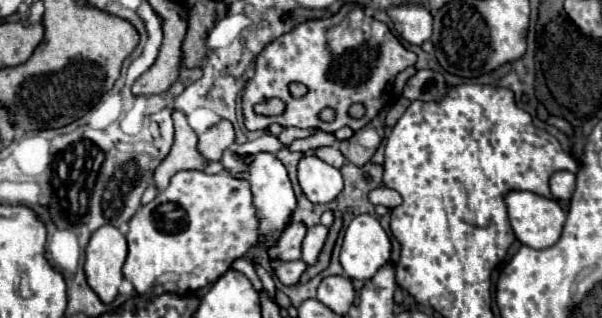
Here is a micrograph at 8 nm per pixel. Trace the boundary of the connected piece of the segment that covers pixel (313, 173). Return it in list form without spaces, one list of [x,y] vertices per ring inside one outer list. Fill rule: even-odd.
[[[315,155],[303,157],[299,161],[297,177],[303,193],[311,203],[329,203],[343,189],[343,179],[339,169],[327,165]]]

